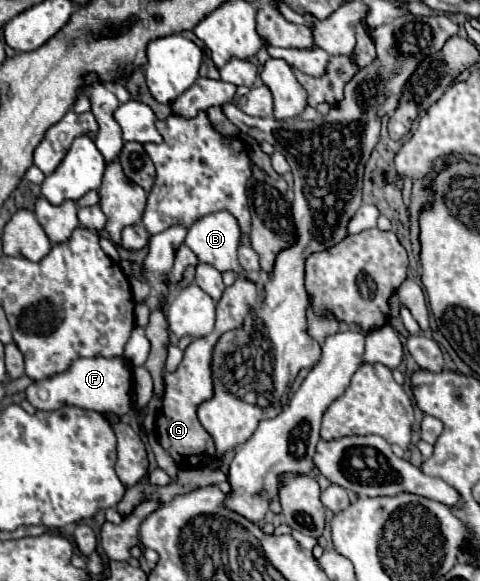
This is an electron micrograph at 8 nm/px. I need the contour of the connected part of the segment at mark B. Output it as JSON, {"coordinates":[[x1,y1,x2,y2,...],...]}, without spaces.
{"coordinates":[[214,212,194,222,184,244,200,262,218,268,218,272,234,272,238,278,252,278,238,264,236,248,240,244,240,228,230,212]]}

